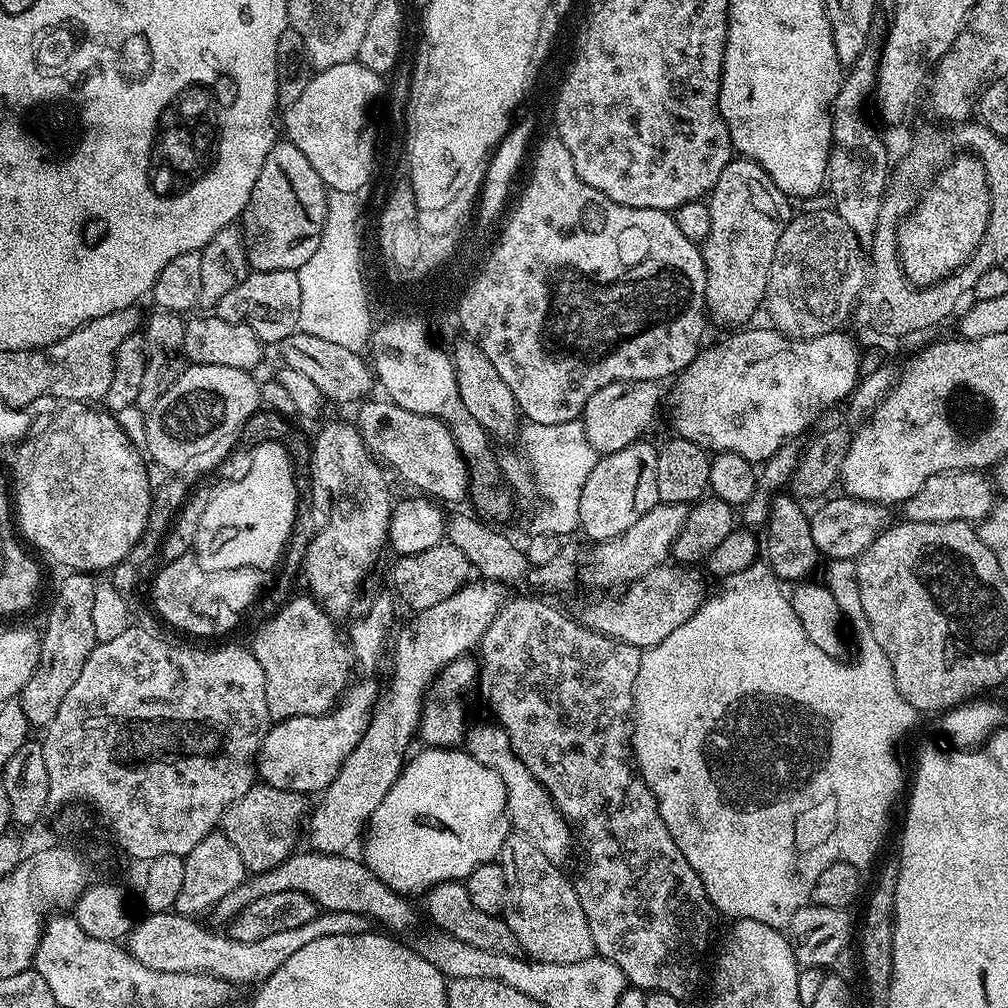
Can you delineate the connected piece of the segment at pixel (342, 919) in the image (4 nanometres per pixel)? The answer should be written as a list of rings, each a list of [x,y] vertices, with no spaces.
[[[175,910],[154,912],[143,917],[145,920],[135,925],[126,937],[127,952],[142,966],[163,972],[209,972],[233,983],[250,982],[258,986],[283,966],[302,946],[318,938],[334,934],[358,934],[367,932],[370,922],[365,916],[346,912],[319,911],[317,915],[295,930],[282,930],[279,934],[269,934],[258,942],[238,942],[231,935],[219,936],[211,927],[203,928],[199,919],[182,916]]]

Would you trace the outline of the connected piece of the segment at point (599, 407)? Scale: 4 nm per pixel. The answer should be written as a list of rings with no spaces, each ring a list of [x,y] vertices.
[[[627,380],[602,386],[602,390],[598,390],[598,394],[594,394],[584,407],[582,423],[586,430],[586,442],[590,442],[600,456],[609,456],[637,443],[643,437],[640,435],[651,426],[660,404],[662,406],[660,388],[661,385],[654,380]]]

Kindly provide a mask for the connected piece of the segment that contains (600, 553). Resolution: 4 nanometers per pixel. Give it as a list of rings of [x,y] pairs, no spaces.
[[[662,504],[654,506],[630,530],[618,534],[613,540],[602,540],[595,545],[590,552],[590,564],[592,560],[592,580],[600,587],[600,590],[620,590],[629,584],[633,584],[642,574],[650,574],[657,566],[665,563],[672,555],[672,543],[676,541],[677,534],[688,517],[689,505],[686,504]]]

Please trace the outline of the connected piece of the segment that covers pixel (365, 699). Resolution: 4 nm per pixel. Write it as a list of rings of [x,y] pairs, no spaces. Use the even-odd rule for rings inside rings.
[[[372,678],[355,684],[345,691],[331,712],[323,716],[286,718],[269,727],[256,755],[256,774],[263,783],[278,790],[320,794],[334,782],[344,760],[358,746],[378,697],[378,686]]]

